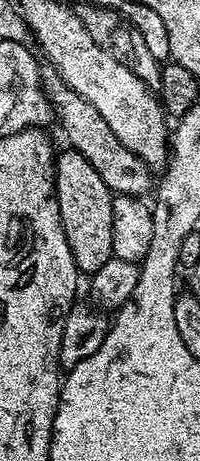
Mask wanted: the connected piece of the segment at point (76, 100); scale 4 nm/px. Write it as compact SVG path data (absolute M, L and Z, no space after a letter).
M48 65L43 68L42 78L44 91L52 103L55 118L58 123L60 119L60 127L68 138L67 146L73 151L82 153L82 157L86 157L86 161L94 165L98 177L102 177L102 181L106 181L108 188L116 195L147 196L147 191L149 190L149 194L154 187L154 175L149 166L130 149L126 149L126 146L118 141L118 137L114 137L114 132L106 125L105 118L79 93L68 87L53 66Z

